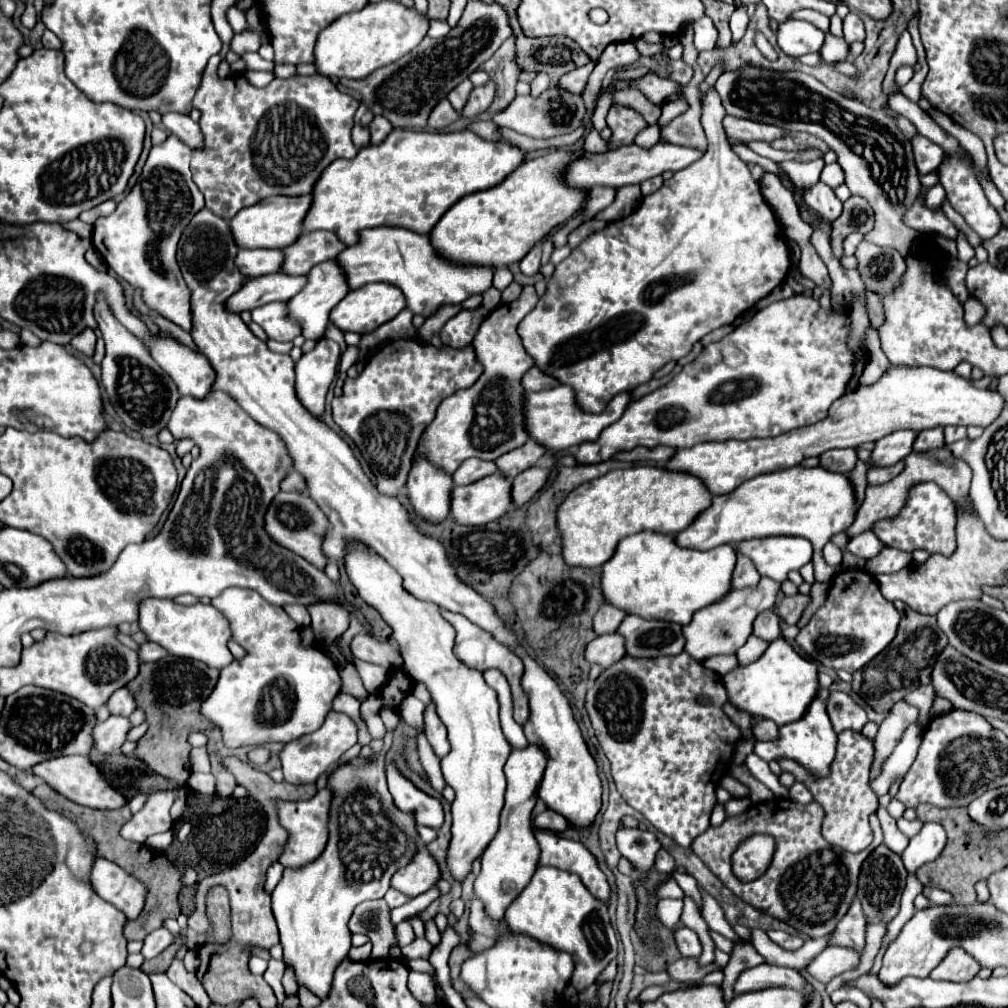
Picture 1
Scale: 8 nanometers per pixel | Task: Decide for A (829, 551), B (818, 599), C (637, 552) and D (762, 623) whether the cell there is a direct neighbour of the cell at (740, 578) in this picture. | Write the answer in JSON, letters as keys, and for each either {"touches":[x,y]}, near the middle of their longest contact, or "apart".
{"A":"apart","B":"apart","C":{"touches":[732,571]},"D":"apart"}

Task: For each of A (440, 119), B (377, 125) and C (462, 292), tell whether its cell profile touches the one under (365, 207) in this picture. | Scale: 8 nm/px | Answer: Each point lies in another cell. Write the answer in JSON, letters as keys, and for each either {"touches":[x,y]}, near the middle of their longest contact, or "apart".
{"A":{"touches":[436,130]},"B":{"touches":[384,139]},"C":{"touches":[385,226]}}

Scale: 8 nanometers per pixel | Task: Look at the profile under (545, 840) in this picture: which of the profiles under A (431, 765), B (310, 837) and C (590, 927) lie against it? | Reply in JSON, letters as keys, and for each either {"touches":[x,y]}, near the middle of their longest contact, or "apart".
{"A":"apart","B":"apart","C":{"touches":[579,879]}}

